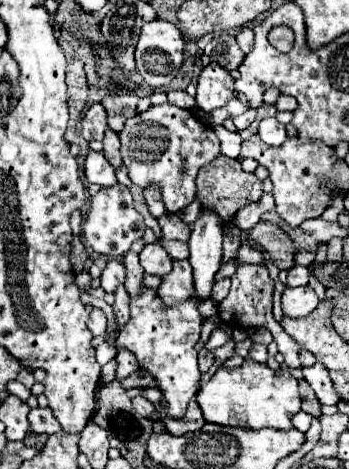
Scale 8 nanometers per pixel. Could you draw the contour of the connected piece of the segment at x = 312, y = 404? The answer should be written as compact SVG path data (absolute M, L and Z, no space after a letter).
M305 380L299 382L299 394L301 394L301 400L303 400L303 406L301 406L303 412L311 414L313 418L319 418L321 416L321 404L319 404L315 392L311 390L311 386Z

